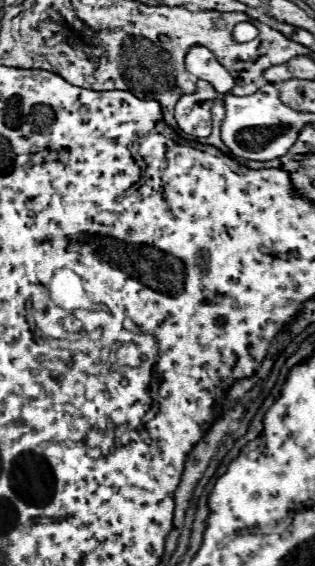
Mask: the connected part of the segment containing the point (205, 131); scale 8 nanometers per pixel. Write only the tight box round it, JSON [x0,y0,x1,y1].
[176,81,218,137]

